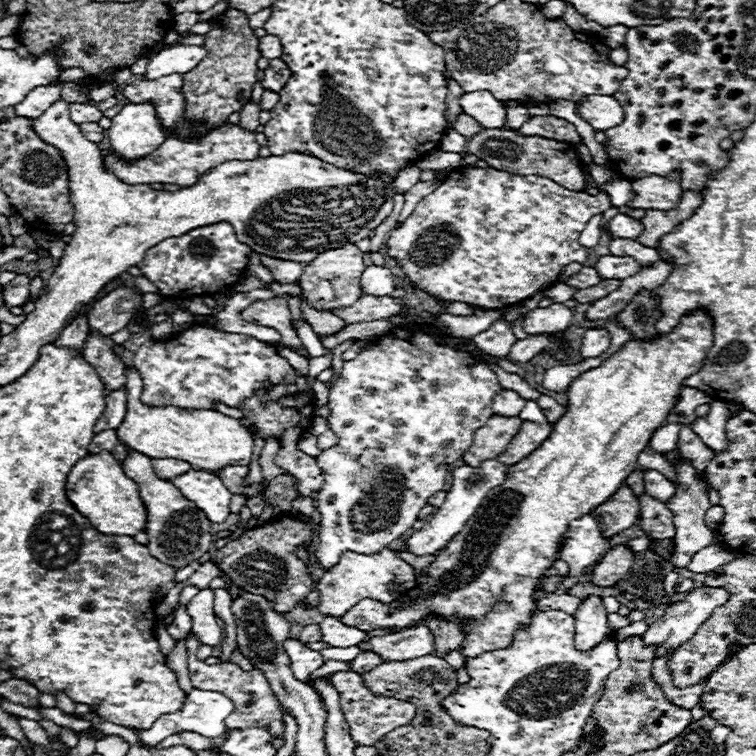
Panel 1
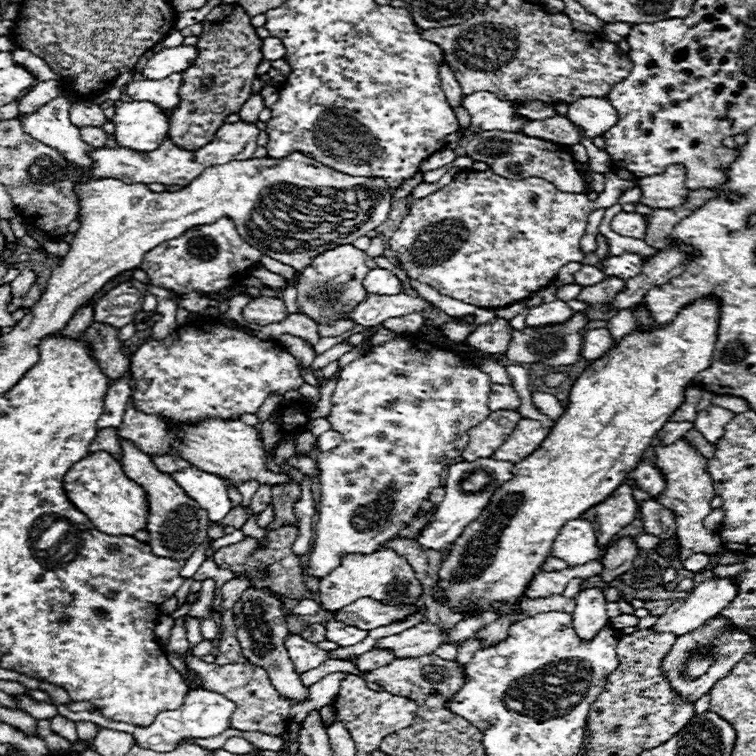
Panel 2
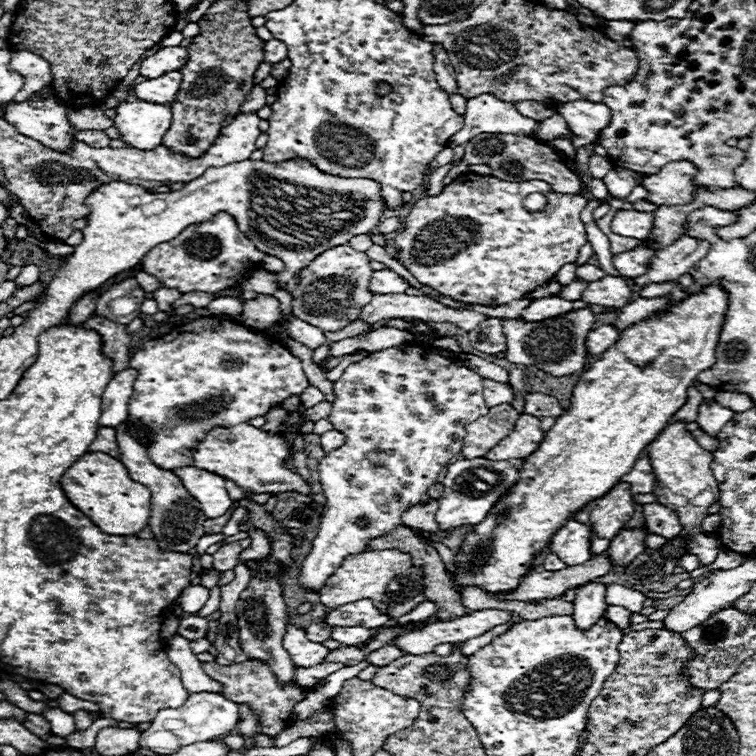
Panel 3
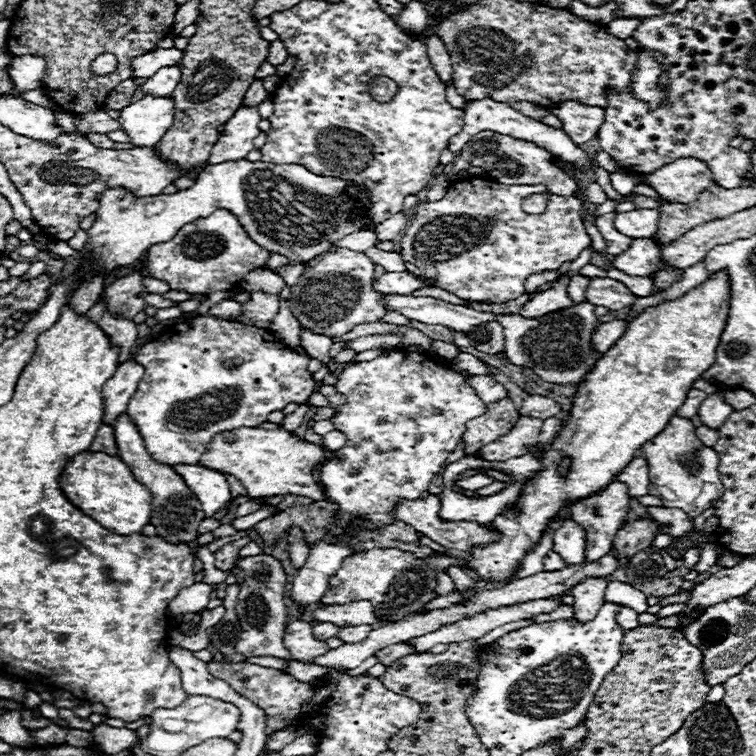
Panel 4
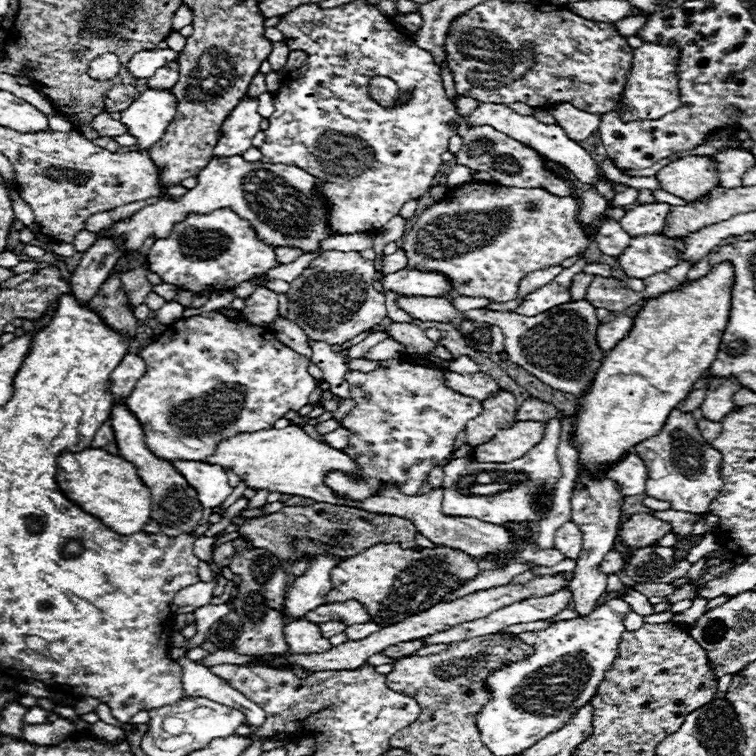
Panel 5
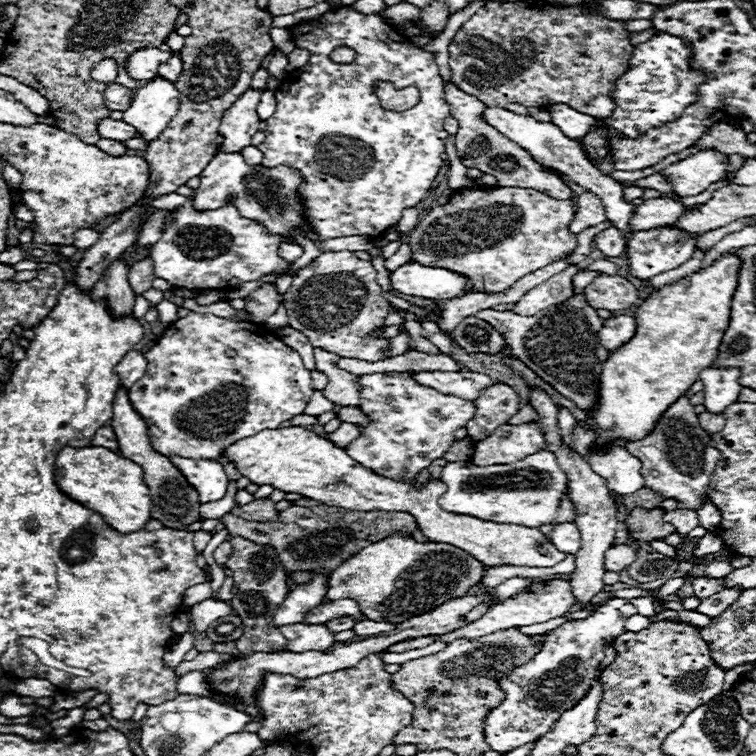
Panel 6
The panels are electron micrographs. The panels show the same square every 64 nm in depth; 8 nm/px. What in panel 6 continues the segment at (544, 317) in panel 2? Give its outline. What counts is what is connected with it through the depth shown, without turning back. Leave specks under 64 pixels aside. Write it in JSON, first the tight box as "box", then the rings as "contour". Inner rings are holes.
{"box":[512,266,580,316],"contour":[[[568,266],[564,274],[556,274],[548,282],[542,282],[540,286],[532,288],[528,294],[524,294],[524,298],[520,298],[520,302],[514,304],[512,312],[520,316],[532,316],[540,310],[546,310],[548,306],[554,306],[572,298],[574,296],[572,278],[576,272],[580,272],[578,266]]]}

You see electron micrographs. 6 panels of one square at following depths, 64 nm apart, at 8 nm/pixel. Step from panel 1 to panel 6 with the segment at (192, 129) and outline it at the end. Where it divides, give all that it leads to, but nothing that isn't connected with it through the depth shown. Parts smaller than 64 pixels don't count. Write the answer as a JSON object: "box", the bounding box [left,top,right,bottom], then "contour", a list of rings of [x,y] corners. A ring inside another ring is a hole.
{"box":[158,54,182,82],"contour":[[[174,54],[166,64],[162,64],[158,68],[158,76],[160,78],[168,78],[168,82],[176,82],[176,78],[182,72],[182,62],[180,62],[180,54]]]}

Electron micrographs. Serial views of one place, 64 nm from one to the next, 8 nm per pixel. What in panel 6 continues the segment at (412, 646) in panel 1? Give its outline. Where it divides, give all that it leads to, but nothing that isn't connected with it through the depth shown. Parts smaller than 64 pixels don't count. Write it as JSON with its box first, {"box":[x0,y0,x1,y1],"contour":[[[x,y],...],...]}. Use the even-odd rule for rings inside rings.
{"box":[436,580,576,642],"contour":[[[550,580],[546,586],[542,582],[532,582],[528,588],[524,588],[522,592],[514,594],[512,598],[508,598],[506,602],[500,602],[498,606],[490,608],[490,612],[486,612],[482,618],[478,618],[476,622],[470,622],[454,632],[436,636],[436,640],[442,642],[452,642],[456,638],[480,638],[486,634],[492,634],[496,630],[508,630],[508,628],[518,628],[518,626],[530,626],[530,624],[540,624],[552,618],[562,616],[564,612],[570,612],[570,606],[576,604],[576,598],[572,594],[570,582],[568,580]]]}

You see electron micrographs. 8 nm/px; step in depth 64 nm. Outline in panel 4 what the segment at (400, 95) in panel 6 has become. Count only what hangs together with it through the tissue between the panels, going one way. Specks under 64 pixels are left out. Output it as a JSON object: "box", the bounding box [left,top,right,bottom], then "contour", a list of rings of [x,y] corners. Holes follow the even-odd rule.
{"box":[370,76,397,102],"contour":[[[378,76],[371,82],[370,93],[378,102],[389,102],[397,90],[396,83],[385,76]]]}

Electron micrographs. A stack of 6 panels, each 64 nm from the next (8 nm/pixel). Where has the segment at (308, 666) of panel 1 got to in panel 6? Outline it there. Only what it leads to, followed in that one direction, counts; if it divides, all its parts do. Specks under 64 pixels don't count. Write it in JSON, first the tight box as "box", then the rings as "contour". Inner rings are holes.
{"box":[282,624,334,652],"contour":[[[288,624],[282,626],[282,634],[288,640],[288,652],[308,652],[308,650],[328,650],[334,644],[334,634],[328,632],[324,624]]]}

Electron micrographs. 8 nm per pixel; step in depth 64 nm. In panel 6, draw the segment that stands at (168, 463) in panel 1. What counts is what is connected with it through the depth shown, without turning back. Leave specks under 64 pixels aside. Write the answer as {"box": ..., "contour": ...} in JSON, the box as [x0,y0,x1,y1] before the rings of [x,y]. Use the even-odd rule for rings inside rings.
{"box":[128,312,314,460],"contour":[[[190,312],[186,318],[172,322],[164,336],[148,352],[144,352],[144,356],[148,360],[148,370],[144,378],[136,380],[136,384],[130,388],[128,398],[132,406],[138,410],[138,414],[144,418],[144,422],[148,422],[148,436],[152,438],[152,448],[156,448],[158,454],[164,456],[200,460],[218,458],[224,446],[240,438],[252,436],[260,430],[278,428],[280,422],[290,420],[296,414],[302,414],[314,394],[310,370],[304,368],[300,354],[286,346],[264,324],[234,322],[228,318],[218,318],[214,314]]]}

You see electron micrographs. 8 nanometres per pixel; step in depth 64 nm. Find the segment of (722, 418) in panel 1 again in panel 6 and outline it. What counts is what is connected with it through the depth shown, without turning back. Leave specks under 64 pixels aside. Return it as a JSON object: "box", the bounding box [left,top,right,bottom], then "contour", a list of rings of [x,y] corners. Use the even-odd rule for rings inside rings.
{"box":[700,368,742,414],"contour":[[[708,368],[700,372],[700,380],[704,382],[704,408],[710,414],[722,414],[730,404],[736,402],[742,386],[738,384],[740,370],[736,368]]]}

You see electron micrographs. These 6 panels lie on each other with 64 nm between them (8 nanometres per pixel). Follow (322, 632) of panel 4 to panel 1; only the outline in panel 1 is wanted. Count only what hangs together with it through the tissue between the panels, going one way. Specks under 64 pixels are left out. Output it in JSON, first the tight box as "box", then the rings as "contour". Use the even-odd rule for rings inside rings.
{"box":[300,624,322,642],"contour":[[[310,624],[300,632],[300,642],[320,642],[320,640],[322,640],[322,634],[318,624]]]}

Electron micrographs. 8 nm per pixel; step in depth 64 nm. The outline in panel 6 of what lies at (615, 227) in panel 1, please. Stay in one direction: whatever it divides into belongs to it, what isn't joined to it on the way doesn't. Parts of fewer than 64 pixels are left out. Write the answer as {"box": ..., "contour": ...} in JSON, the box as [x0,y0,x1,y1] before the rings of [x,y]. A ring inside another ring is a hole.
{"box":[630,198,684,234],"contour":[[[670,198],[644,200],[636,208],[636,214],[632,214],[632,218],[630,218],[630,230],[634,234],[640,230],[672,226],[678,220],[678,216],[682,214],[682,210],[684,210],[684,206]]]}

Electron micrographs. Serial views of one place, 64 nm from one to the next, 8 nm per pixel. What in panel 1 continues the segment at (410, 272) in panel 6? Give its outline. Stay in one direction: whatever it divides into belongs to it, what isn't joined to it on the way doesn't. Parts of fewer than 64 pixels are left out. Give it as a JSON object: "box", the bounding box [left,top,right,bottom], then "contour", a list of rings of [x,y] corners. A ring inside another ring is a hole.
{"box":[360,264,396,296],"contour":[[[372,264],[360,276],[360,290],[370,296],[390,296],[396,290],[396,278],[388,268]]]}

